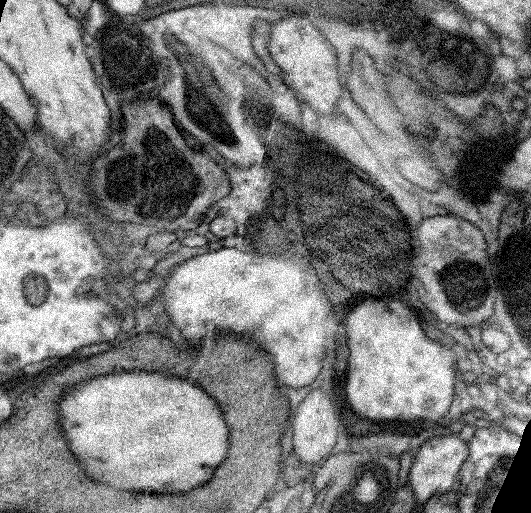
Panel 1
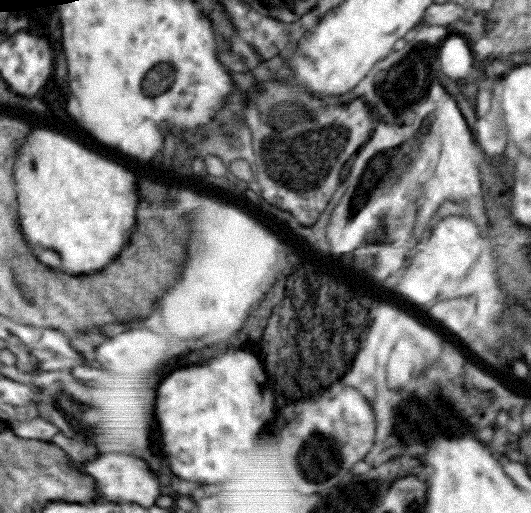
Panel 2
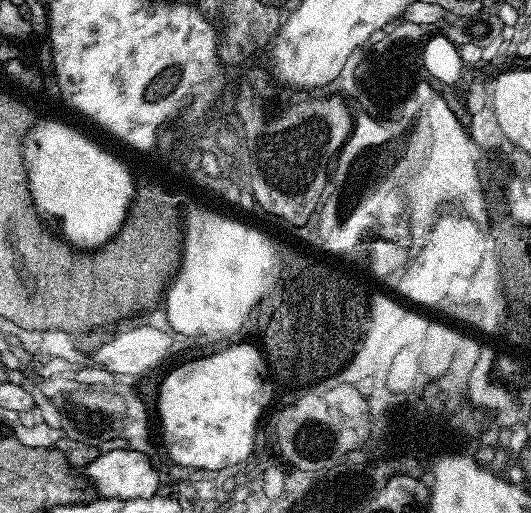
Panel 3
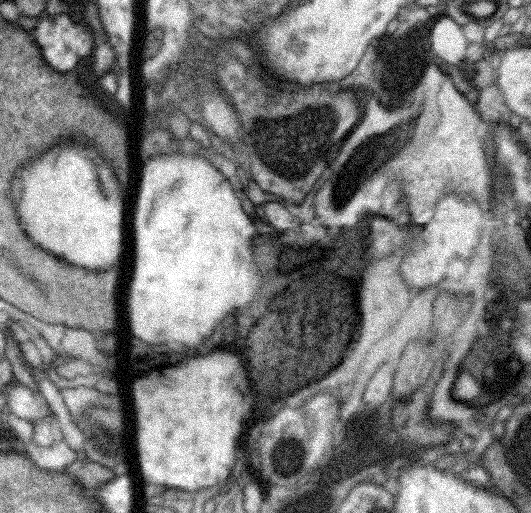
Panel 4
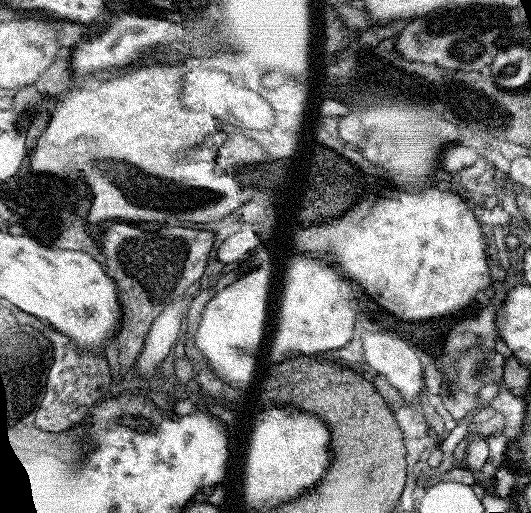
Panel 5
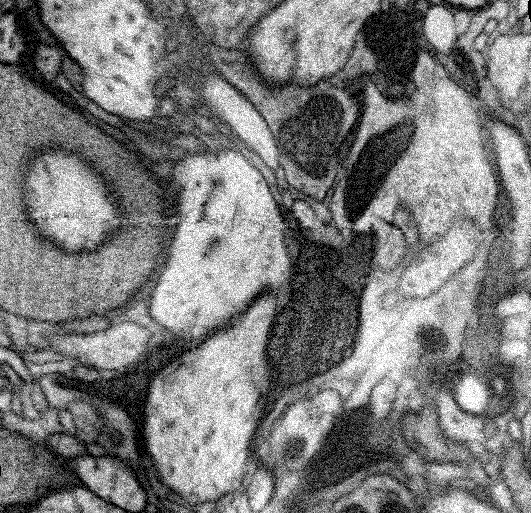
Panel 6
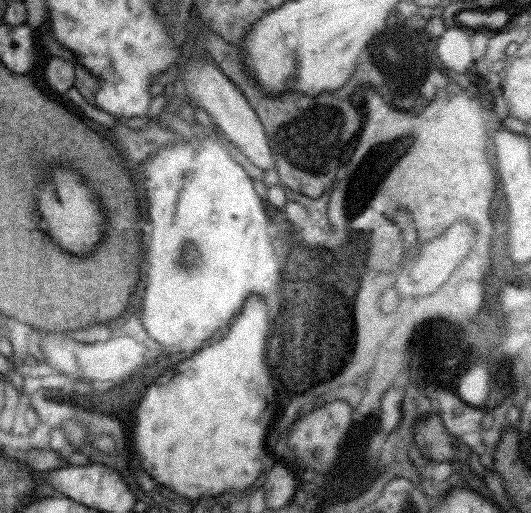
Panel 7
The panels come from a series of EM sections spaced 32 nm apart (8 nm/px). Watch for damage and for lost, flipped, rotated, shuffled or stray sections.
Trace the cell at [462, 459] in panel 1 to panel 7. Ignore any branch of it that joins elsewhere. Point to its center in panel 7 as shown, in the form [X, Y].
[98, 487]

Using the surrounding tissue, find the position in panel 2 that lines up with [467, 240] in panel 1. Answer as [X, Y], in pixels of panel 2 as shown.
[360, 439]

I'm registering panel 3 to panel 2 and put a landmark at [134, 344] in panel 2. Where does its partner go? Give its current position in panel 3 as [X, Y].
[140, 343]

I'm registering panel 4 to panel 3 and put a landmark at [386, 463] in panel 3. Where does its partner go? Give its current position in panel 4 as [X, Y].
[349, 475]

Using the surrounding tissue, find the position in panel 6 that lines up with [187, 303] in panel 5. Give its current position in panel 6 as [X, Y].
[269, 161]

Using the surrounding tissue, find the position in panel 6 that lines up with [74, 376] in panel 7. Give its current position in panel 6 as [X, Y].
[76, 364]

